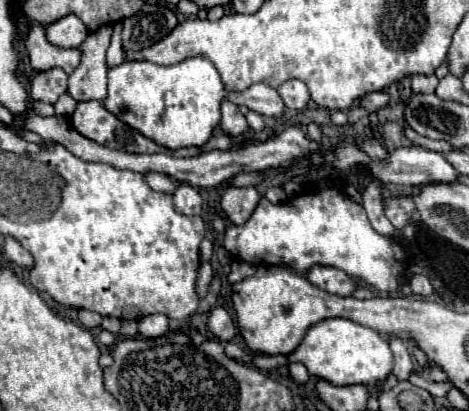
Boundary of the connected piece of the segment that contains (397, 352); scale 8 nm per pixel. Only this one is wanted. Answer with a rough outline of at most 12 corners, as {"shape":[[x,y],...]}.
{"shape":[[397,337],[389,339],[395,355],[393,375],[407,381],[413,371],[411,351]]}

